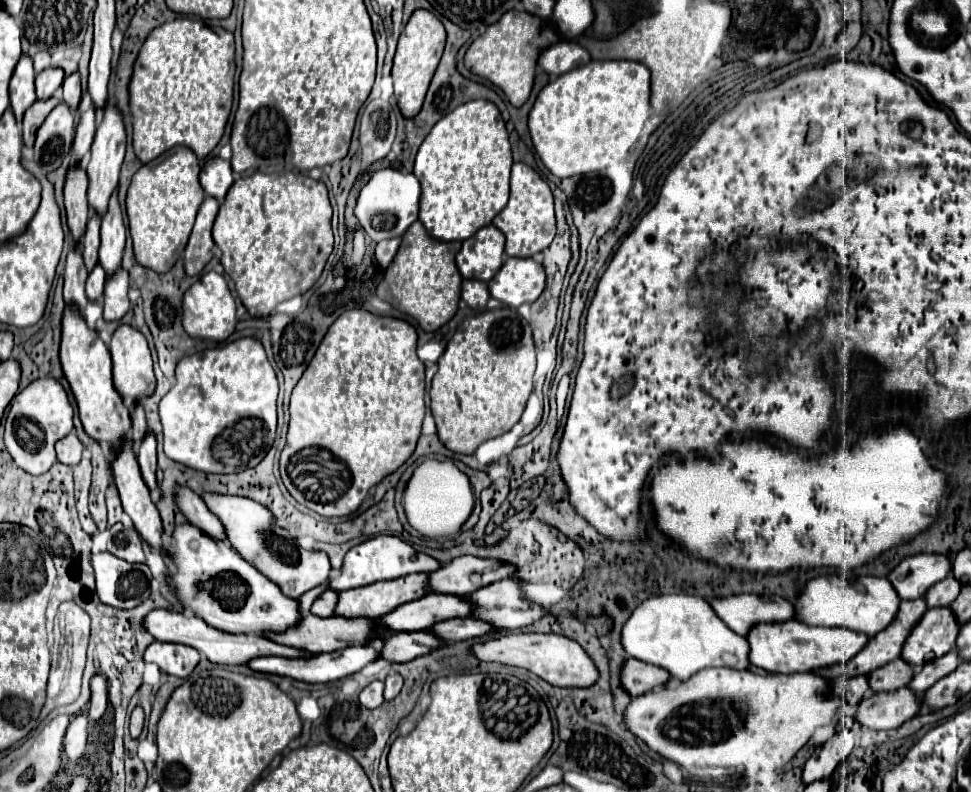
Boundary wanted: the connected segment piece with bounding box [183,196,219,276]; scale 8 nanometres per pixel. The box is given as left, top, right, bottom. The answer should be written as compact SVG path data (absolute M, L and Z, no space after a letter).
M207 196L199 208L189 244L187 244L185 254L183 254L183 264L185 264L187 276L197 276L213 256L215 242L211 238L211 228L213 228L217 210L219 210L219 202L211 196Z

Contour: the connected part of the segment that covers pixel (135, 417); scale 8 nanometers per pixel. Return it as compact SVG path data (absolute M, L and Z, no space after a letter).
M137 402L137 406L133 406L131 410L131 438L133 442L141 442L145 432L147 432L147 420L145 420L145 412L143 412L143 406Z

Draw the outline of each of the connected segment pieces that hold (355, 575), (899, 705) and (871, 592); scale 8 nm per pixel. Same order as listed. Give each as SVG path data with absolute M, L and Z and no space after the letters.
M375 536L369 538L357 546L353 546L347 556L343 558L343 566L341 566L341 574L335 578L327 580L327 586L335 592L343 592L349 588L359 588L359 586L367 586L379 580L393 580L393 578L401 578L413 572L433 572L437 570L441 564L437 560L433 560L427 554L419 554L415 552L407 542L399 540L397 536Z
M909 686L893 692L875 692L859 704L857 722L875 730L893 730L919 714L923 696Z
M819 576L807 582L803 594L797 598L795 610L797 618L811 626L845 626L867 636L875 636L887 628L897 616L901 598L895 594L887 578L863 576L857 580L847 580L841 576Z

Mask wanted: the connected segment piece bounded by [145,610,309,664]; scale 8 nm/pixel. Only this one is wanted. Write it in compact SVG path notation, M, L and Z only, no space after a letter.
M153 610L147 614L145 618L145 628L149 634L155 636L155 640L161 642L177 642L177 644L185 644L191 646L195 650L199 650L203 656L207 656L211 662L215 664L245 664L251 658L257 656L285 656L285 658L303 658L309 656L303 650L295 650L289 646L279 646L275 642L269 642L267 638L261 638L257 634L229 634L229 632L221 632L217 628L207 626L201 618L191 616L187 618L185 614L179 612L169 612L169 610Z

